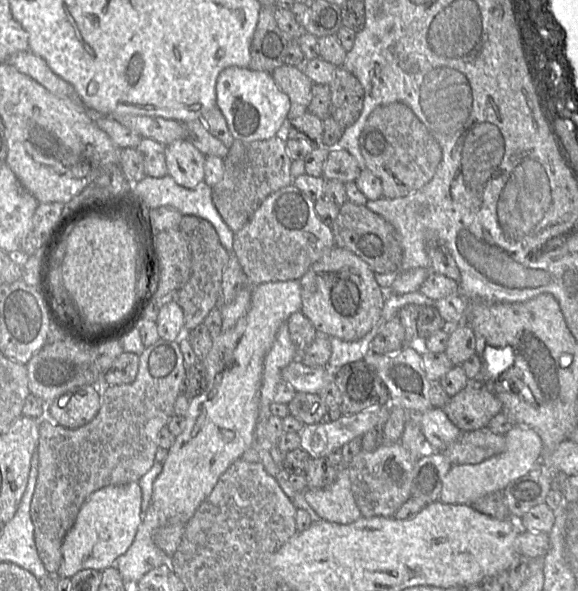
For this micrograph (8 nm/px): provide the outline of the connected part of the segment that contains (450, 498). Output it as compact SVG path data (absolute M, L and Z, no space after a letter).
M514 425L505 435L504 450L476 464L452 465L442 482L439 500L447 504L469 504L488 493L502 491L510 482L538 467L543 443L536 431L526 425Z

